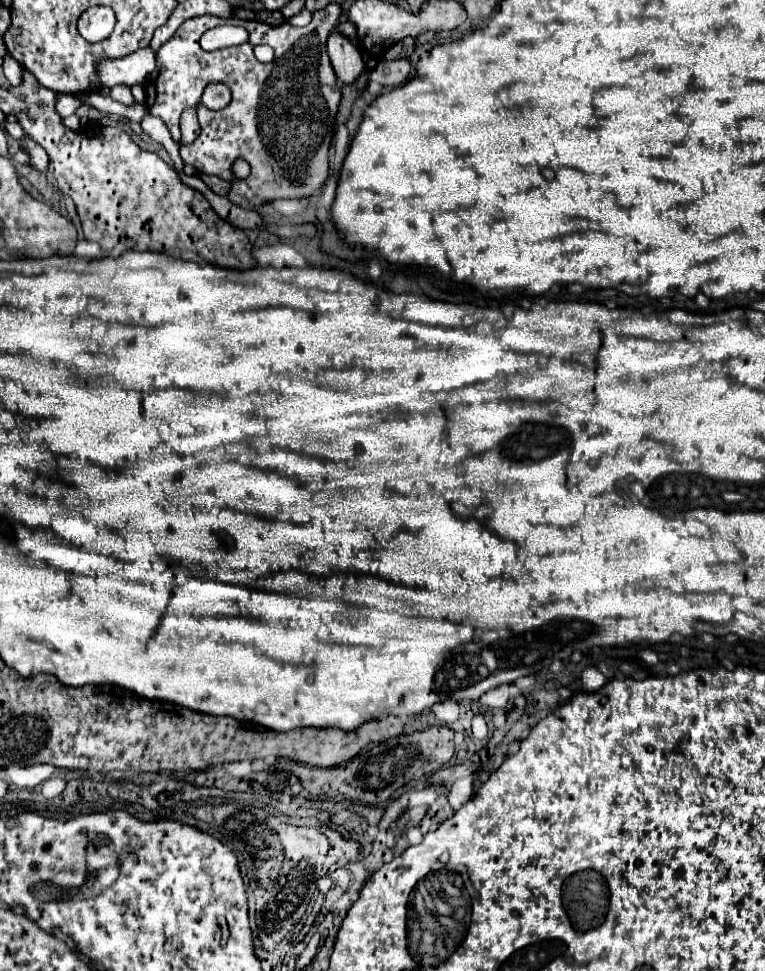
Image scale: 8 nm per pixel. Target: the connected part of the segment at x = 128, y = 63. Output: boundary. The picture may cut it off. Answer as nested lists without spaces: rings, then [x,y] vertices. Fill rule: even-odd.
[[[145,47],[127,57],[99,59],[95,69],[101,85],[105,87],[115,87],[119,83],[145,83],[145,79],[155,71],[155,53],[151,47]]]

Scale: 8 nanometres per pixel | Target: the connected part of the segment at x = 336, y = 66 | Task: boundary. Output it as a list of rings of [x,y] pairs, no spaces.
[[[333,31],[327,39],[327,53],[329,53],[335,75],[345,85],[353,83],[361,75],[361,71],[365,67],[363,59],[361,59],[361,53],[345,35]]]

